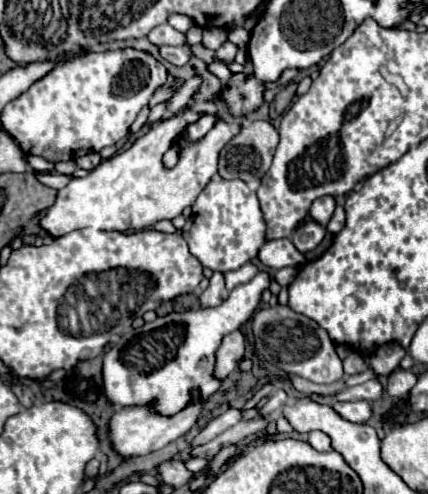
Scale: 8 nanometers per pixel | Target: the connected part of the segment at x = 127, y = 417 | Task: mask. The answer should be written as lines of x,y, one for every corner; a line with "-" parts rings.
197,401
193,405
187,405
183,411
175,413
171,417
151,413
149,407
123,407
123,409
117,409
113,413
113,417
109,419
111,447
115,449
115,453
119,453
125,459
135,457
135,455
149,455
151,451
163,449
167,443
171,443
177,437
185,435
195,425
199,411
201,411
201,403
197,403

